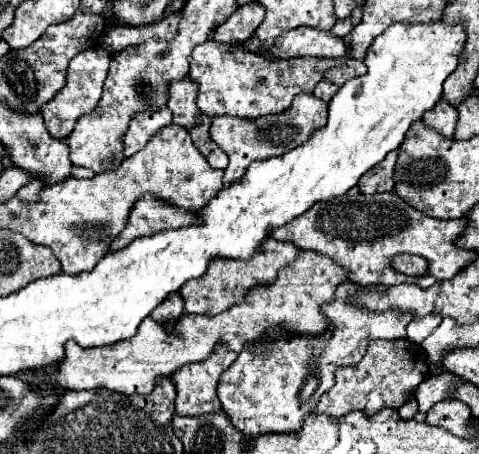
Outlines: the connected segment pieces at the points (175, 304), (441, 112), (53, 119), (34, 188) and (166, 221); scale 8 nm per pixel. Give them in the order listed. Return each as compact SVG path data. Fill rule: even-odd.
M171 293L169 297L165 297L161 305L157 305L157 309L151 313L151 319L161 323L167 319L179 319L181 315L183 315L183 299L179 293Z
M441 97L441 101L437 101L437 105L433 109L429 109L429 113L425 113L423 123L427 127L439 131L443 137L453 139L453 131L455 131L455 107L449 105Z
M87 49L87 51L81 51L77 57L71 59L69 69L67 69L65 87L51 101L47 101L41 107L45 127L55 139L67 139L69 133L73 131L77 119L81 115L91 113L97 107L97 103L101 99L105 77L107 77L107 71L109 71L109 59L111 59L111 53L105 51L105 49Z
M35 179L35 181L31 181L29 185L21 187L21 189L17 191L17 197L21 197L23 201L37 201L37 197L39 197L39 191L41 191L41 189L43 189L41 181L39 181L39 179Z
M145 193L139 197L129 213L127 227L123 233L111 243L111 251L125 249L133 239L161 233L165 229L181 229L193 223L193 213L185 213L185 209L177 209L175 205L163 205L159 197L153 193Z

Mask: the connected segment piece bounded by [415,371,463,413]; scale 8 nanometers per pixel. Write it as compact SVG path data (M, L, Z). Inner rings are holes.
M445 371L443 375L425 379L417 389L415 389L415 397L419 401L419 411L427 413L435 403L449 399L449 391L453 389L455 383L461 383L463 379Z

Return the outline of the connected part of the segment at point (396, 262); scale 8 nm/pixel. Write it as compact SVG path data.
M395 255L391 259L391 267L403 275L425 275L427 273L427 261L417 255Z

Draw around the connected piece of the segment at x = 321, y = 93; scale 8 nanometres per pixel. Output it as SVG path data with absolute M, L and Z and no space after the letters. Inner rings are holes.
M323 79L323 81L321 81L317 87L315 87L315 91L313 91L313 93L315 93L315 95L321 99L321 101L329 103L329 101L333 99L333 95L337 93L337 89L339 89L337 85L333 85L331 81L325 81L325 79Z

